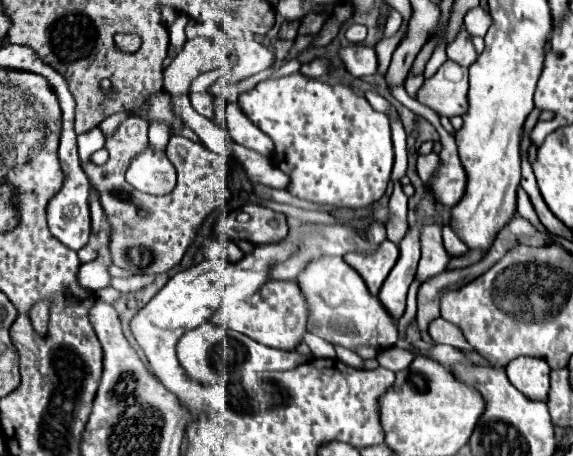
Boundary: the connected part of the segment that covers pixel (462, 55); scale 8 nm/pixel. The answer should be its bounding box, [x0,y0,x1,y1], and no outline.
[446,28,478,66]

